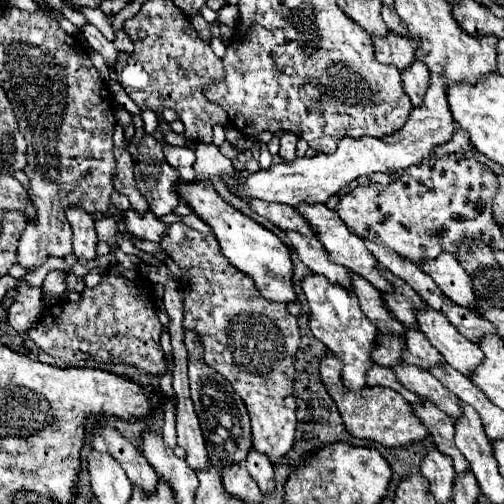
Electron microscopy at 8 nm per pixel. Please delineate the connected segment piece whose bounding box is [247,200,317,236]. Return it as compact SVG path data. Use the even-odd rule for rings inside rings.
M247 200L247 204L263 218L277 224L281 230L293 230L303 236L317 236L315 230L311 228L311 224L293 206L273 204L273 202L265 202L265 200Z

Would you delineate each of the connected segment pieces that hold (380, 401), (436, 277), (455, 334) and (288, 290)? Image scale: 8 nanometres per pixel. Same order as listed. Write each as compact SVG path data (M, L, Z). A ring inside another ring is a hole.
M333 354L325 356L321 360L319 372L321 372L321 380L327 388L327 392L331 394L331 398L335 400L341 418L345 422L345 428L349 430L351 436L355 438L363 438L363 440L373 440L379 442L383 446L389 448L407 448L415 442L421 442L429 436L425 424L415 416L411 404L395 390L391 388L363 388L363 396L351 396L351 392L347 392L347 388L343 386L341 380L341 360L335 358Z
M443 252L443 256L427 260L427 264L423 264L423 272L427 272L433 282L441 288L441 292L455 304L473 310L477 308L479 300L473 282L469 274L461 268L461 264L455 260L455 256L447 256L447 252Z
M433 308L419 312L419 330L443 354L447 364L459 370L463 376L471 378L471 374L483 362L483 352L479 346L465 340L465 336L461 336L459 330L451 326L441 312Z
M199 180L193 184L179 184L179 196L183 196L185 202L195 210L195 214L213 228L213 234L219 240L219 246L221 246L223 254L227 256L227 260L231 260L231 264L235 268L249 274L255 280L259 292L267 300L283 302L283 304L297 302L297 294L293 288L291 250L279 236L275 236L271 230L257 224L253 218L245 216L231 204L227 204L215 192L215 188L209 180Z

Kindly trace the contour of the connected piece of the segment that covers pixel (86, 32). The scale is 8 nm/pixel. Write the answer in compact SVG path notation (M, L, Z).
M85 24L83 28L81 28L81 34L83 34L83 38L87 40L87 44L93 48L93 50L97 50L97 52L101 52L103 54L103 58L105 58L105 62L109 64L109 68L113 68L113 64L115 64L115 60L117 60L117 50L115 50L115 46L113 46L113 42L109 42L93 24Z

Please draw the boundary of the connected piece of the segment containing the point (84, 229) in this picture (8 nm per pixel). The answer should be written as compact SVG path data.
M67 208L67 220L73 228L73 254L81 266L87 266L95 260L97 232L93 226L93 218L81 208Z

